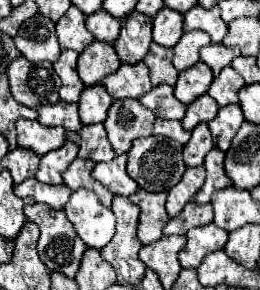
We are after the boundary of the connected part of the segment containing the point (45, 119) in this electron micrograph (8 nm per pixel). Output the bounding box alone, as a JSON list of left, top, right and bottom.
[39,100,83,132]

